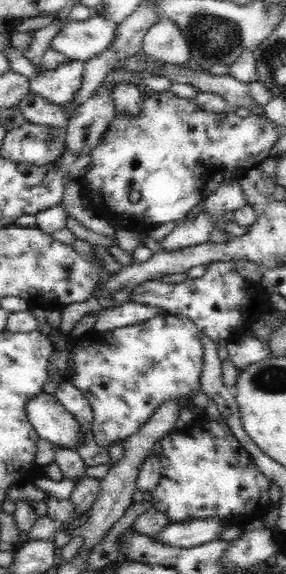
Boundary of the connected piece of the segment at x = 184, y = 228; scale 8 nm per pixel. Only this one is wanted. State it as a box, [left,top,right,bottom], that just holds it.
[161,182,249,251]

